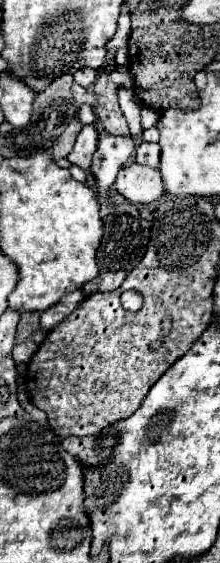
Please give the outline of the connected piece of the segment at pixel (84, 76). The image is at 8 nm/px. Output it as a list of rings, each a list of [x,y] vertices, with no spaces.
[[[80,68],[74,72],[74,82],[80,84],[82,88],[92,88],[92,84],[96,82],[96,70],[90,70],[90,68]]]

